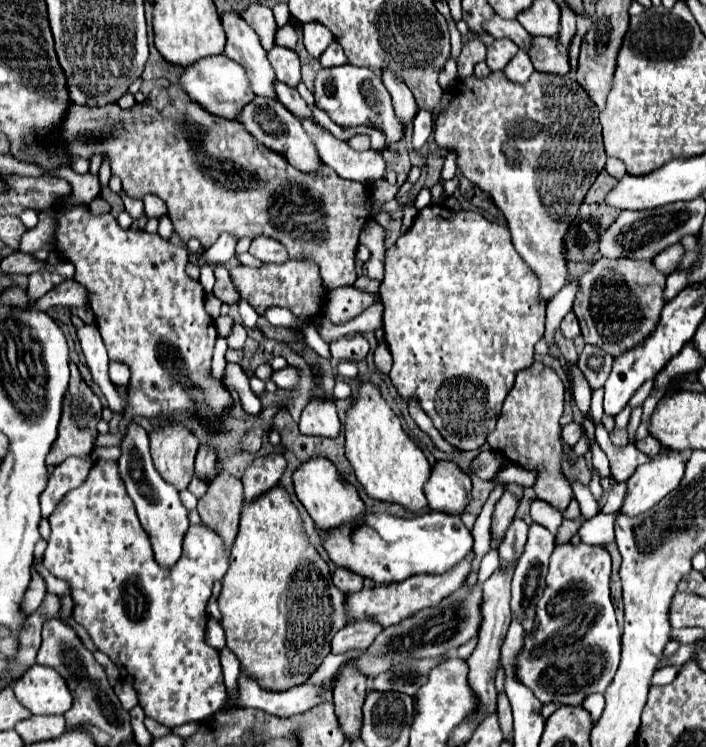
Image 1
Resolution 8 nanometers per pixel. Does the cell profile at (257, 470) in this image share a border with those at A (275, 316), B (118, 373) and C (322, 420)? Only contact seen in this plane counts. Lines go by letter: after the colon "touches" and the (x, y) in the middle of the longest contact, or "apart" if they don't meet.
A: apart
B: apart
C: apart

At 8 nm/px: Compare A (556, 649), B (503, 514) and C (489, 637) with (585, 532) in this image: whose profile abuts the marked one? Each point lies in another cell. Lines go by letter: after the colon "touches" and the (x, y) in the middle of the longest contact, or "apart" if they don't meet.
A: touches (591, 545)
B: apart
C: apart

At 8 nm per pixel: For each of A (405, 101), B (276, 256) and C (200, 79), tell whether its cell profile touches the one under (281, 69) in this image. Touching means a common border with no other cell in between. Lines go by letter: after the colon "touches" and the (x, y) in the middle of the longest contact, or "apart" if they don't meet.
A: apart
B: apart
C: apart

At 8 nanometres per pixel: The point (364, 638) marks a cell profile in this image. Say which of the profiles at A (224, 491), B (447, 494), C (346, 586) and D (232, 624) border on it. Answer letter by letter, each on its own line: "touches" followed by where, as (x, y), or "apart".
A: apart
B: apart
C: apart
D: touches (337, 632)

